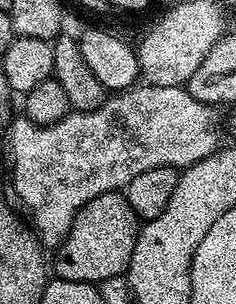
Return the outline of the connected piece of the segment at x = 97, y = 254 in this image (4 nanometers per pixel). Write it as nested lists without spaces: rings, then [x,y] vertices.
[[[120,191],[99,194],[99,198],[91,198],[91,202],[75,214],[69,233],[59,245],[61,253],[54,264],[52,261],[52,271],[54,268],[57,271],[54,273],[62,280],[78,280],[94,286],[107,278],[128,273],[138,231],[137,216]]]

